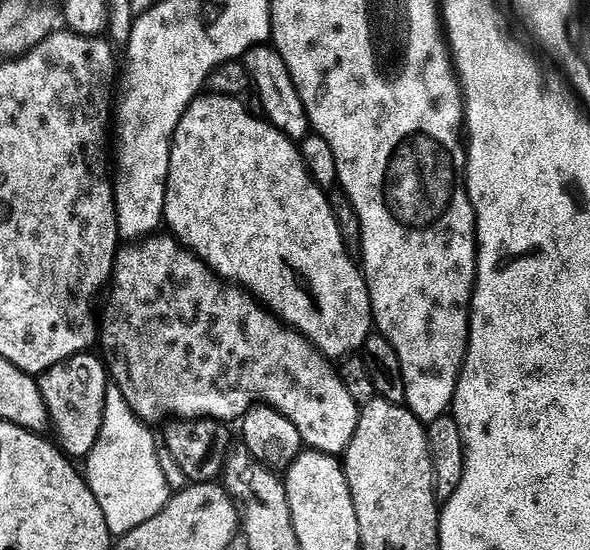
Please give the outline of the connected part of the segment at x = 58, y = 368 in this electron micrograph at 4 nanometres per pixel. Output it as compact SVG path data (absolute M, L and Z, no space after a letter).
M92 351L80 352L77 356L71 356L42 372L37 385L43 394L43 402L49 411L49 422L52 431L57 431L56 443L62 452L70 458L88 457L89 452L95 446L99 438L99 430L103 426L103 410L105 409L105 399L107 390L111 387L111 377L108 367L100 355L93 356Z

